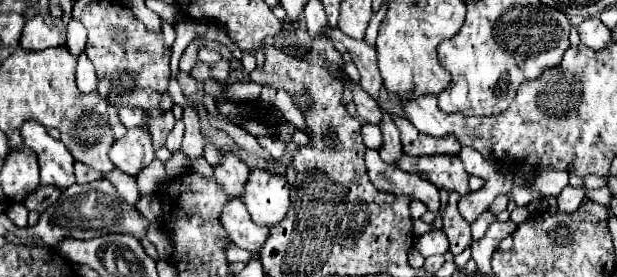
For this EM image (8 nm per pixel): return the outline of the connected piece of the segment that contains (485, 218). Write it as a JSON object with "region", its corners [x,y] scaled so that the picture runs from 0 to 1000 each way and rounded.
{"region":[[[789,751],[767,809],[763,809],[763,838],[767,838],[767,859],[770,866],[780,866],[783,852],[786,852],[786,838],[789,838],[789,823],[799,809],[799,801],[806,801],[806,780]]]}

